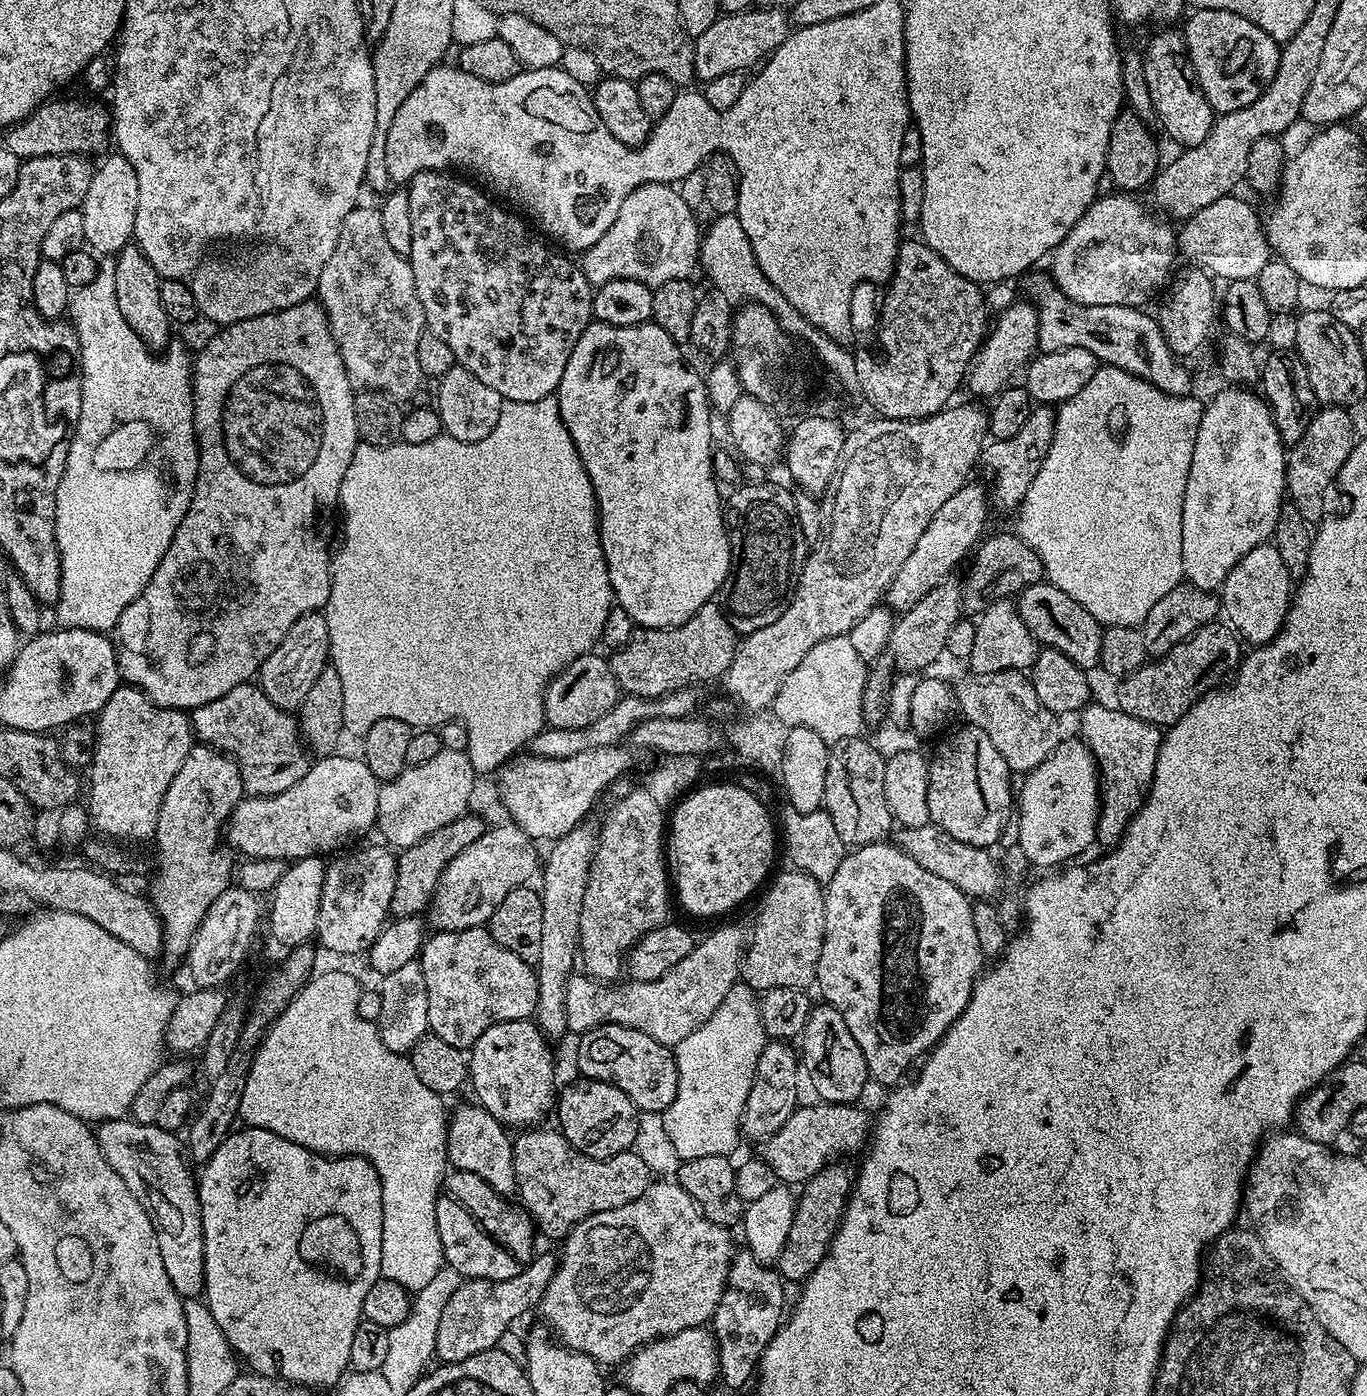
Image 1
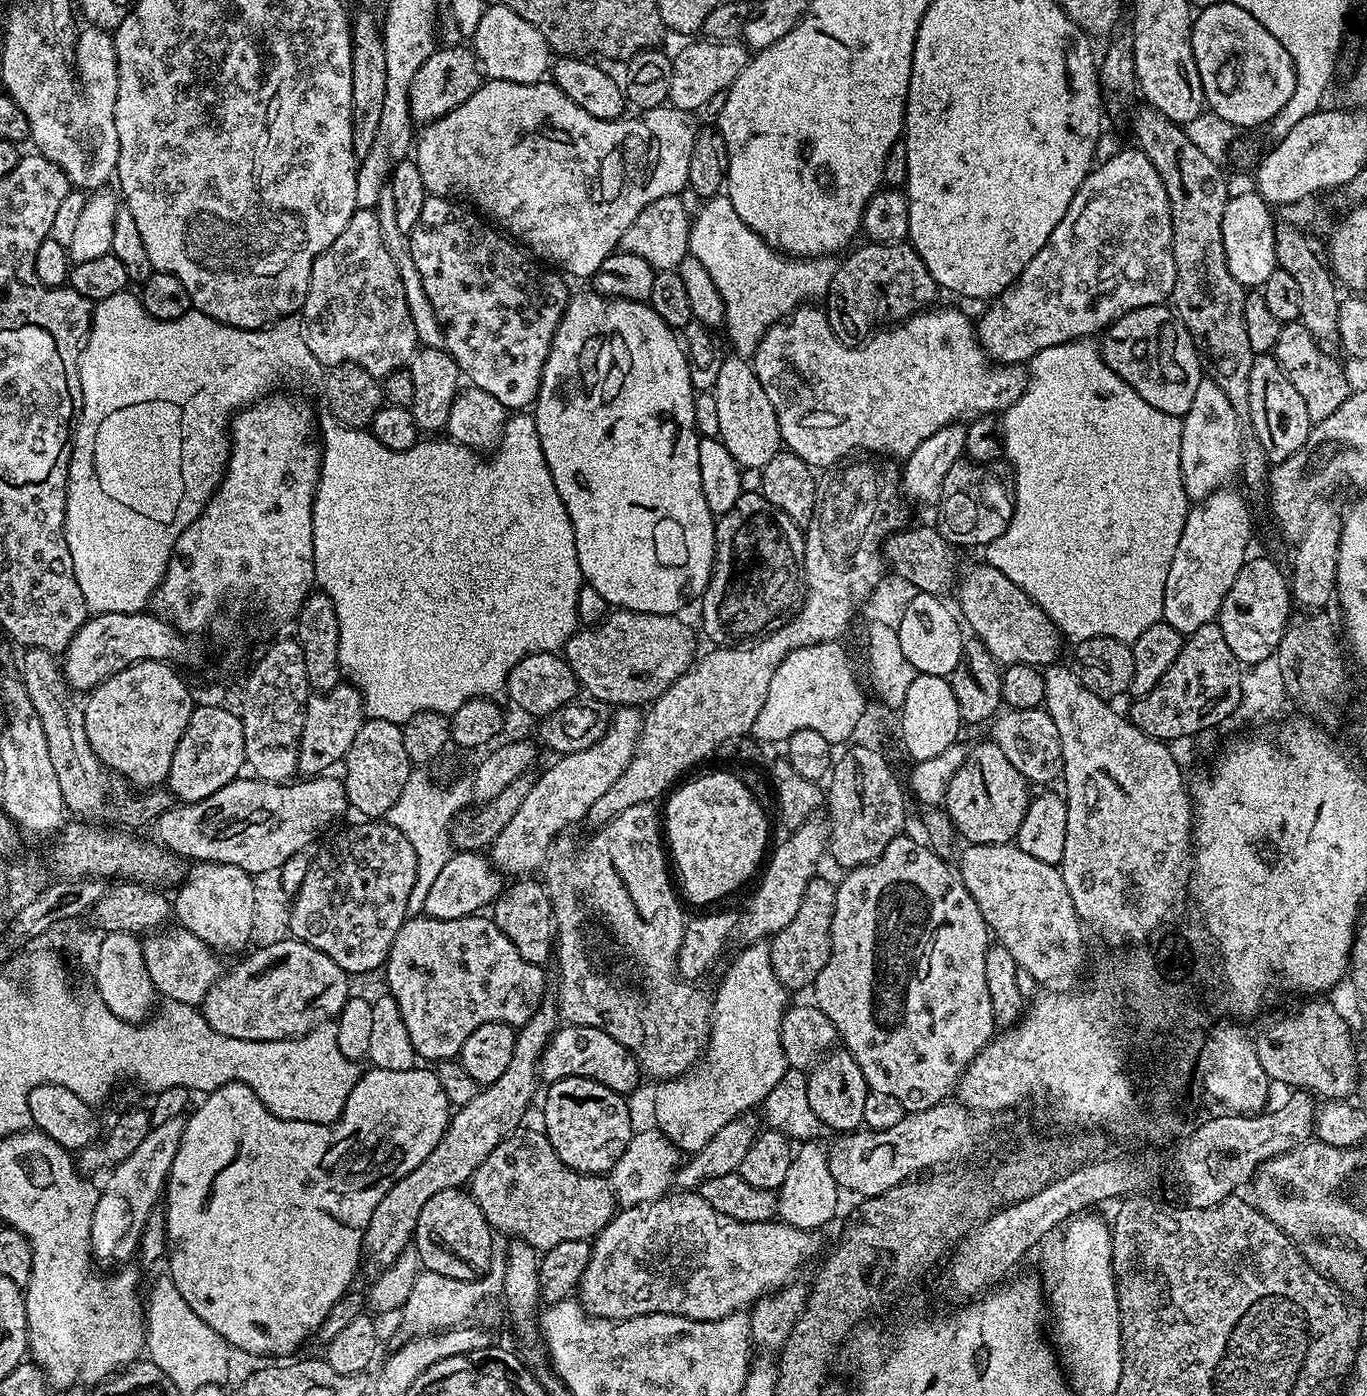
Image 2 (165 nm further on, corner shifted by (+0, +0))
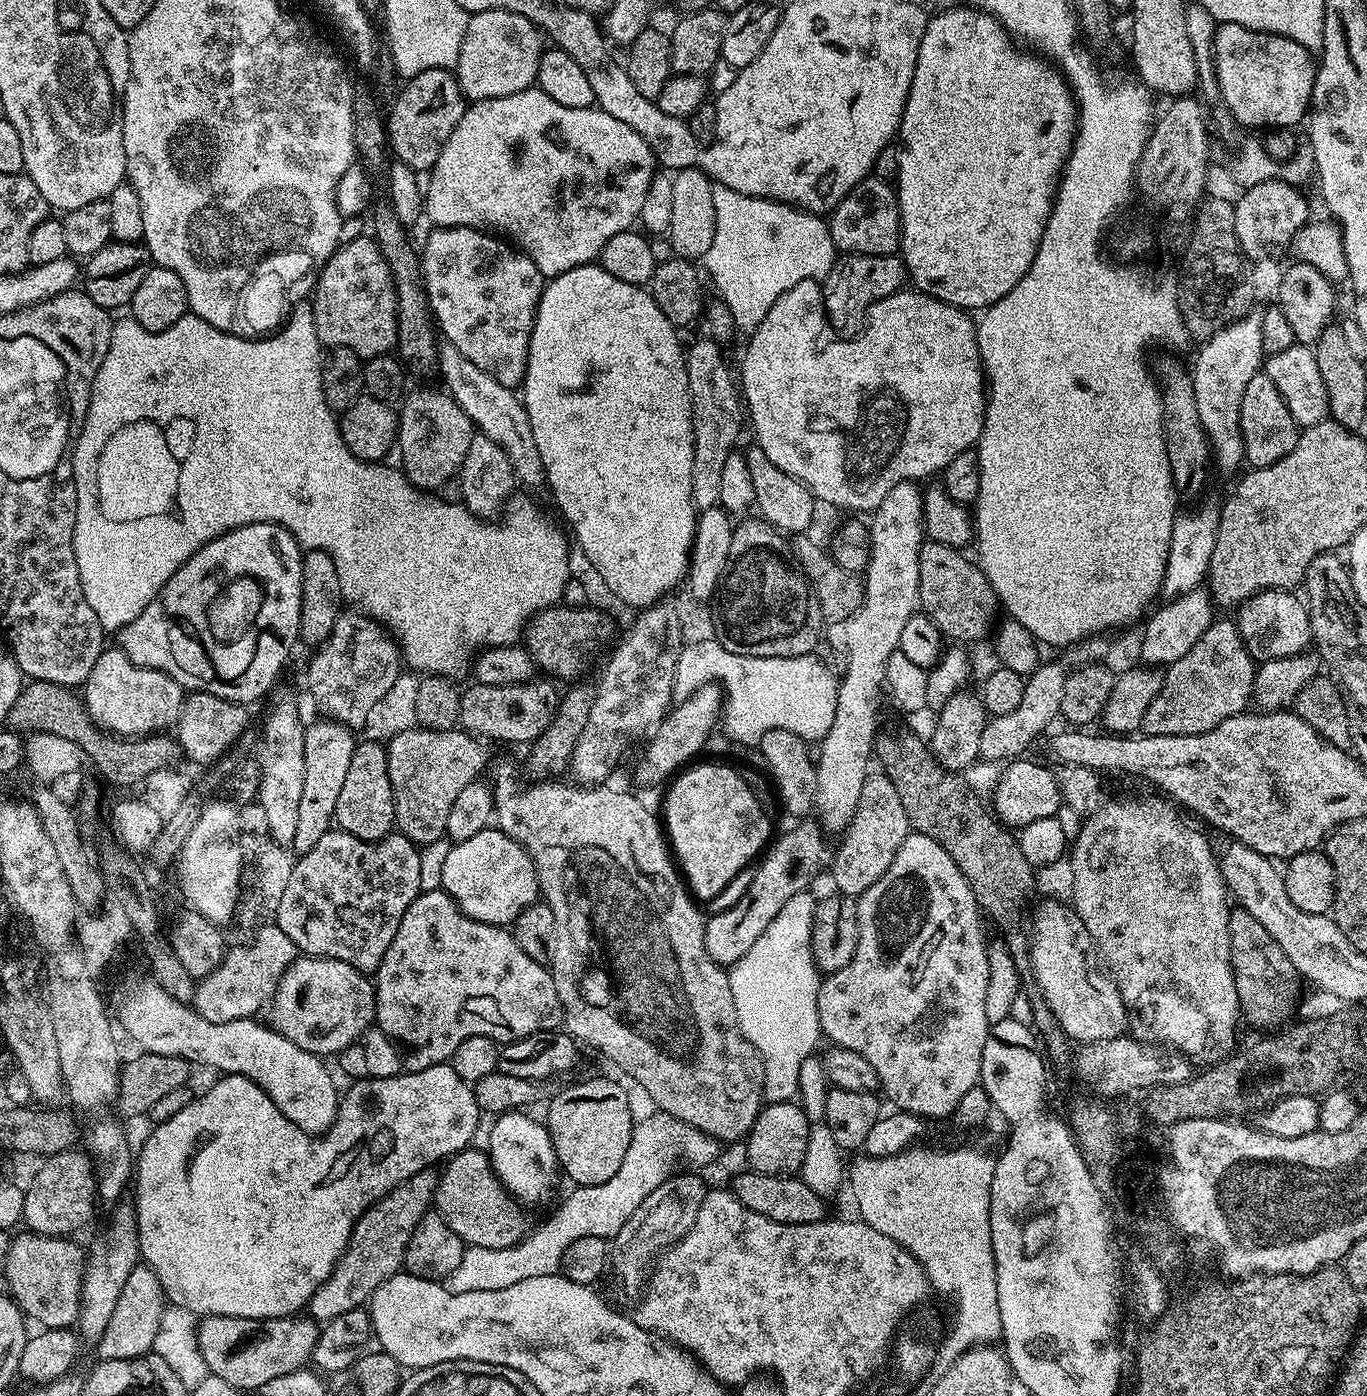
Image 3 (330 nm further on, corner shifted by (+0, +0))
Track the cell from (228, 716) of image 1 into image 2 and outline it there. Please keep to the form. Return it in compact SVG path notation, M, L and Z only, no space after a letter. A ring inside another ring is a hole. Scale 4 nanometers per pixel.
M341 682L327 689L323 694L312 694L308 698L308 707L304 710L304 729L298 750L297 773L301 777L319 777L343 761L350 750L350 742L354 742L354 734L358 734L360 725L364 723L364 700L355 684Z

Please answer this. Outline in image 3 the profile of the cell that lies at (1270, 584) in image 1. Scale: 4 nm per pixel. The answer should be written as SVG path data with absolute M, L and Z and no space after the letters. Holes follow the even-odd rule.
M1271 588L1254 594L1240 605L1234 616L1234 623L1242 634L1242 642L1253 660L1263 662L1270 659L1285 659L1287 656L1300 654L1312 644L1308 606L1301 597L1299 600L1296 594L1292 590Z

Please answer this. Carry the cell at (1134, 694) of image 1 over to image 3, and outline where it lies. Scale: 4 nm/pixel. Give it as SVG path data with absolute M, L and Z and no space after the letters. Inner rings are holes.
M1213 619L1206 634L1202 634L1178 662L1167 665L1162 690L1158 690L1158 698L1150 702L1150 710L1144 715L1143 735L1206 734L1226 722L1226 718L1239 716L1253 699L1257 667L1235 623L1231 619Z

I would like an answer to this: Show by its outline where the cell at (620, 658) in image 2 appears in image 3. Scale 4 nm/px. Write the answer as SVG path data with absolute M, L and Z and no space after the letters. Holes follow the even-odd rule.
M559 604L533 615L525 625L522 640L533 658L533 663L543 673L556 674L570 682L583 677L580 675L587 670L587 662L598 649L611 640L613 634L614 622L606 613L592 606L570 608Z

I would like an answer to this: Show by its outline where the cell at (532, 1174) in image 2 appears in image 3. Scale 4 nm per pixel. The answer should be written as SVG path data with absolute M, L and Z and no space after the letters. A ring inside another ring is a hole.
M476 1146L449 1156L439 1169L434 1208L448 1223L450 1230L454 1230L454 1234L458 1234L458 1238L462 1238L468 1246L502 1250L519 1243L526 1235L521 1205L508 1195L493 1172L487 1151L480 1149L479 1152Z

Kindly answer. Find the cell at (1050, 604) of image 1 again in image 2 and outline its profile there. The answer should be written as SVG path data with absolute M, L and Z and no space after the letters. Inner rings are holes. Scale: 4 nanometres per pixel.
M981 562L977 568L970 569L965 576L963 573L958 584L958 592L959 588L959 615L962 617L963 623L970 629L970 632L970 627L972 627L971 635L980 640L990 650L990 654L996 659L997 664L1001 666L1009 664L1047 666L1057 663L1059 656L1056 655L1060 652L1060 640L1062 641L1060 629L1022 589L1014 586L1014 582L1010 582L1010 578L1006 578L1006 574L1002 574L1002 570L998 570L990 563Z

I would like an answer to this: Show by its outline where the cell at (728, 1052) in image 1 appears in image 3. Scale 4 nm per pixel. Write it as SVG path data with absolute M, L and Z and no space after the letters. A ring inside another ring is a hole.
M805 890L794 894L794 898L790 898L782 910L778 910L774 922L762 930L758 942L754 942L754 946L750 946L750 950L746 950L746 954L742 954L742 958L738 958L738 962L727 969L730 994L734 994L734 1010L738 1014L738 1026L744 1039L754 1046L754 1050L758 1050L764 1063L764 1098L769 1104L797 1099L800 1071L822 1041L818 1018L818 990L822 973L812 961L812 923L818 900L810 893L811 891Z

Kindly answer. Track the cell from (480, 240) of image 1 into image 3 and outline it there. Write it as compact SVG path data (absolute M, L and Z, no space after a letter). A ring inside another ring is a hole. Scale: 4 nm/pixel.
M437 227L431 231L424 240L424 248L419 249L419 256L425 294L439 335L447 343L458 346L458 350L462 350L462 354L466 354L466 358L478 366L478 370L486 370L486 374L502 382L502 386L515 389L523 385L536 307L544 293L545 276L526 253L487 231Z

